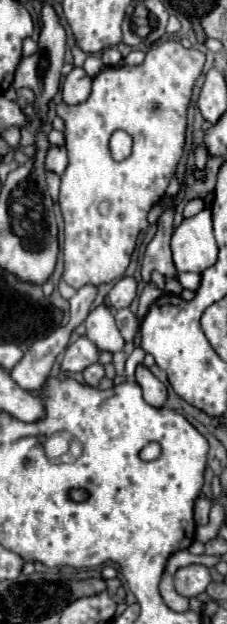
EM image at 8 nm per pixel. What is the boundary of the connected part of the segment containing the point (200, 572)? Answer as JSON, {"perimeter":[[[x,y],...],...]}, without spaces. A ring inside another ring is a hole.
{"perimeter":[[[188,565],[178,569],[174,575],[174,585],[178,593],[188,599],[204,593],[208,583],[210,583],[210,571],[204,565]]]}

